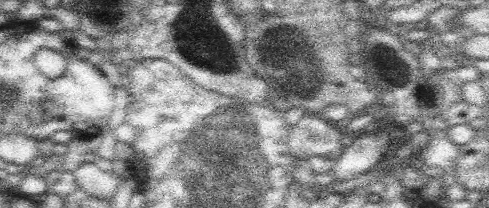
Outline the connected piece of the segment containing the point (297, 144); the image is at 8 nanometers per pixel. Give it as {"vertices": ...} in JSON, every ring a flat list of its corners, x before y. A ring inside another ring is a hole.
{"vertices":[[303,116,291,126,287,146,296,159,325,156,337,160,343,155,343,126,330,122,323,116]]}

